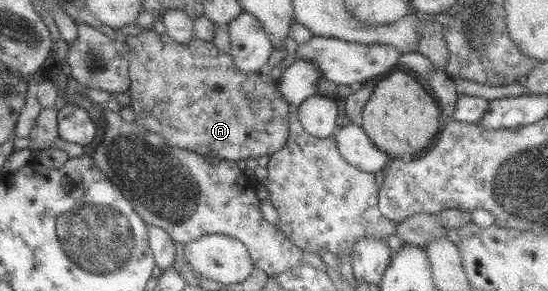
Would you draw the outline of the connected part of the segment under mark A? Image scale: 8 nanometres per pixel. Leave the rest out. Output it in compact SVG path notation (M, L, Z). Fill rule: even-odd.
M151 29L142 35L130 36L126 42L134 54L131 65L133 86L130 93L137 121L152 131L165 135L174 147L186 148L206 156L212 153L220 160L237 162L272 156L285 146L289 136L289 113L294 107L286 101L277 86L278 81L268 71L242 73L229 53L221 52L213 41L198 37L193 42L183 44L169 33L157 33ZM246 77L254 77L250 92L244 91Z

